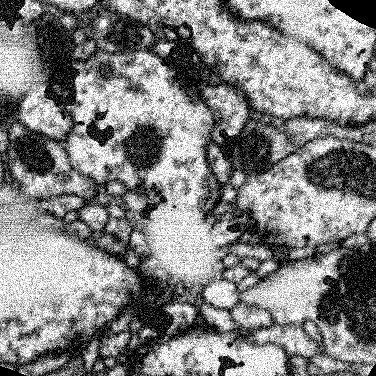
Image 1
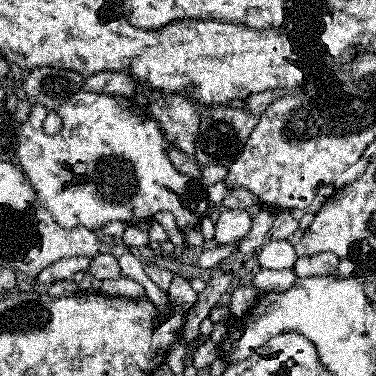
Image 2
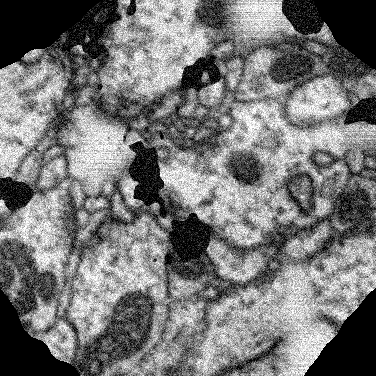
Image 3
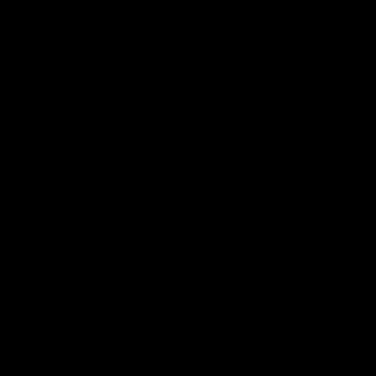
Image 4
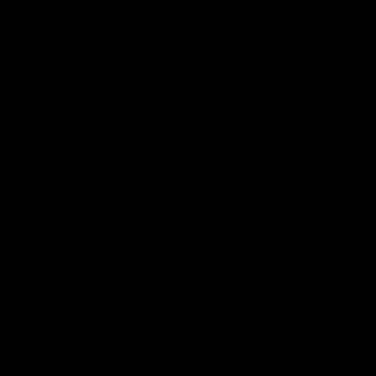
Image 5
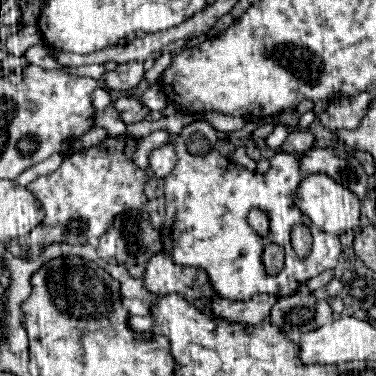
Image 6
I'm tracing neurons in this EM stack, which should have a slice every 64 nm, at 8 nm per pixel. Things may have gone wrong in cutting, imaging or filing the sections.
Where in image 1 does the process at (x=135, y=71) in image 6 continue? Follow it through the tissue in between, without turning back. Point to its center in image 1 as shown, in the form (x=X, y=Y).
(x=247, y=317)

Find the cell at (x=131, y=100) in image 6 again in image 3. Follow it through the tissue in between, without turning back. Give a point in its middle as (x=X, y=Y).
(x=91, y=185)

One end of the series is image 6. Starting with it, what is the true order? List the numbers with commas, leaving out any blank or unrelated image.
6, 3, 1, 2

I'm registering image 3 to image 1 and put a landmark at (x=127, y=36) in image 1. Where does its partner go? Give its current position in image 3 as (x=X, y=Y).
(x=350, y=208)

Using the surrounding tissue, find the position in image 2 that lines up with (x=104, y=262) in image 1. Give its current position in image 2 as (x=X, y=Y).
(x=128, y=303)

